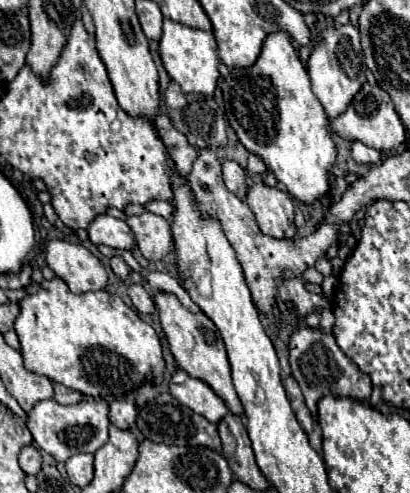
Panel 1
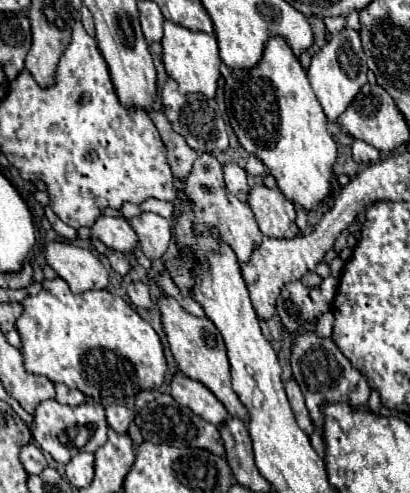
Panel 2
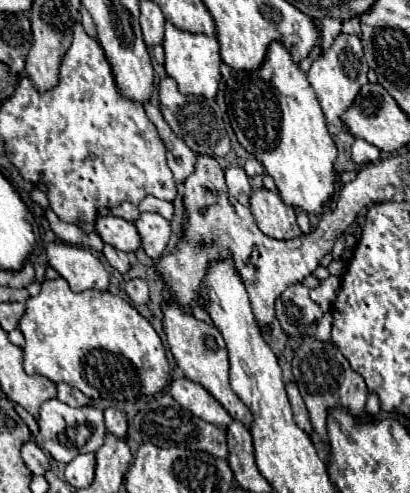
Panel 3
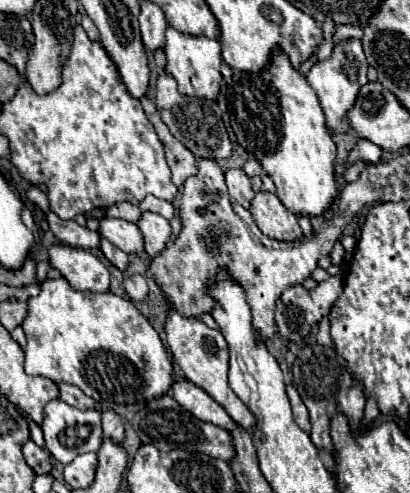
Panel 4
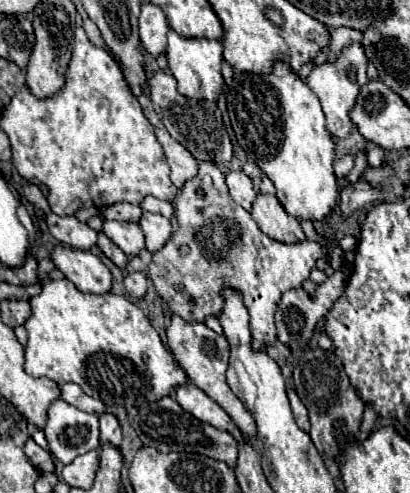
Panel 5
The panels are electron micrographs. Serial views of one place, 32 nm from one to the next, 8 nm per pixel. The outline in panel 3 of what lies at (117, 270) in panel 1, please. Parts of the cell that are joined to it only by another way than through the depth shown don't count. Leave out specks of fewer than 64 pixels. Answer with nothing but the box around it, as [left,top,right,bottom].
[104,244,130,274]

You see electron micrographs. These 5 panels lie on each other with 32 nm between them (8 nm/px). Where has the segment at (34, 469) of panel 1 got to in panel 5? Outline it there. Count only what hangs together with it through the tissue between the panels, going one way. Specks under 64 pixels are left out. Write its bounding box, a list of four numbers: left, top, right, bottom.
[24,438,54,474]

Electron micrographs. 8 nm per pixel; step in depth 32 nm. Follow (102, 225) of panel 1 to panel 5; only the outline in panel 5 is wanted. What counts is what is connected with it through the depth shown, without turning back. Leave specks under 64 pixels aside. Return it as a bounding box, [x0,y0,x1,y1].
[104,220,146,256]

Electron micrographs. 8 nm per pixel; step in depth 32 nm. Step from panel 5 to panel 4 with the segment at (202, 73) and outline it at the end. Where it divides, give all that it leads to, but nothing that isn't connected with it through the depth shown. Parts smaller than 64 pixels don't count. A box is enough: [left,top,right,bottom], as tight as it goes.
[166,26,222,100]

